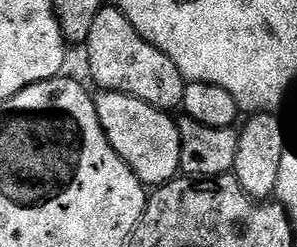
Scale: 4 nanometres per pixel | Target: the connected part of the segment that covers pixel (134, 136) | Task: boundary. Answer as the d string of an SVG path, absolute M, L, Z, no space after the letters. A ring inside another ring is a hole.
M99 92L94 95L95 111L101 128L117 155L147 188L172 182L179 169L179 126L170 113L124 94Z

